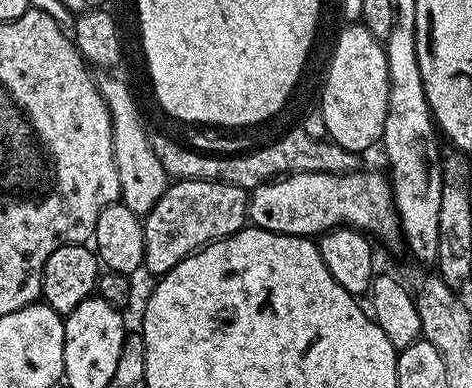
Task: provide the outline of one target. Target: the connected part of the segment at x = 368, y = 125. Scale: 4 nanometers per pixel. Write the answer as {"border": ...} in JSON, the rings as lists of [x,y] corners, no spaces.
{"border":[[[350,24],[341,34],[336,34],[333,58],[329,60],[329,70],[319,94],[328,140],[358,155],[373,144],[376,146],[383,135],[388,98],[389,72],[384,44],[374,39],[364,25]]]}

